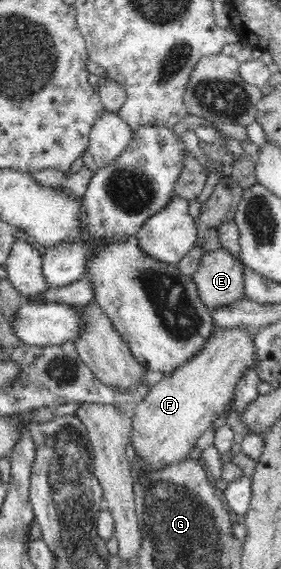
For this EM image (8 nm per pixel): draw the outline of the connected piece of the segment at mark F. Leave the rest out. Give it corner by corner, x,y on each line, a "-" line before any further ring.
215,327
214,330
214,336
208,340
204,351
199,350
172,374
165,375
162,381
148,392
146,398
131,413
133,430
130,444
132,444
138,458
142,459
150,468
159,469
164,465
177,463
186,458
202,434
212,427
216,417
223,416
229,411
238,383
244,377
247,369
259,365
254,344
255,338
252,337
252,333
248,329
234,327
227,330
224,327

